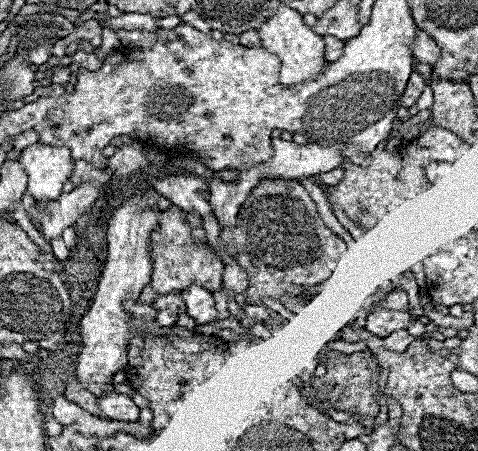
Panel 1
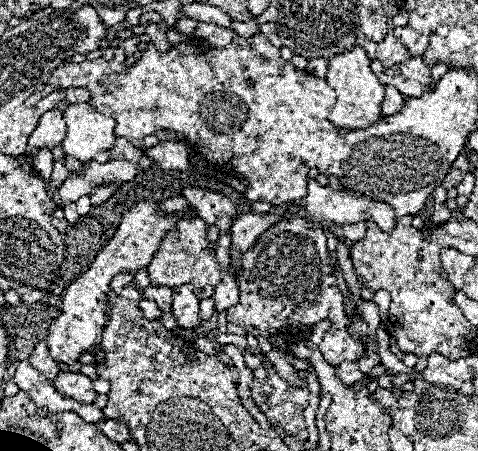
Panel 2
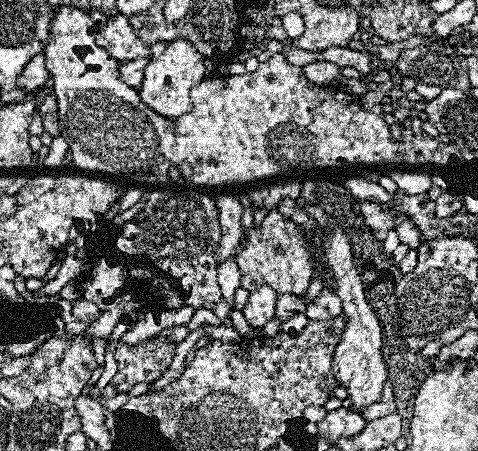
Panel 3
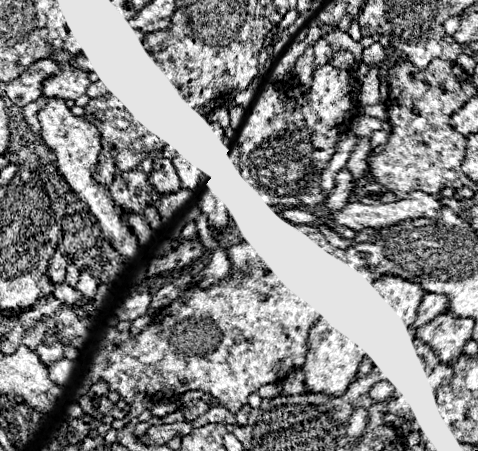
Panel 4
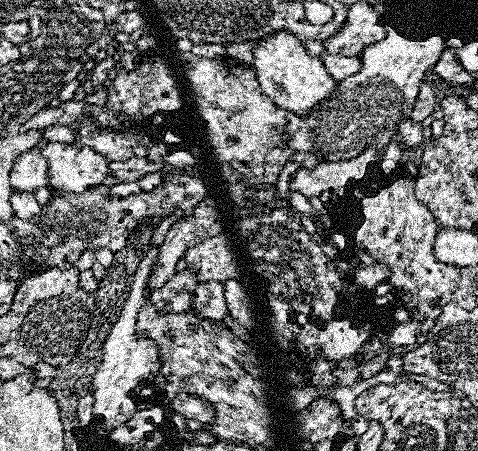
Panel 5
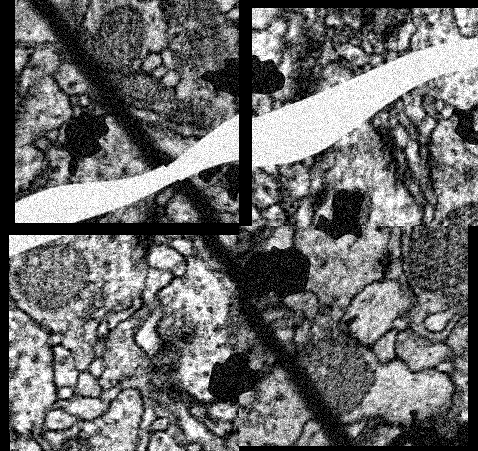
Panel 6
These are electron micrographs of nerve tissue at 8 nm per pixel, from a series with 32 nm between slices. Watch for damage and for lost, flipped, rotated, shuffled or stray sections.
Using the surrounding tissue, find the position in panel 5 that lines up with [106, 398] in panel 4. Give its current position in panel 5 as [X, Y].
[101, 84]

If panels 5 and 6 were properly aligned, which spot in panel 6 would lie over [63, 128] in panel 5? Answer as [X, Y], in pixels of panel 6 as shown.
[299, 27]

